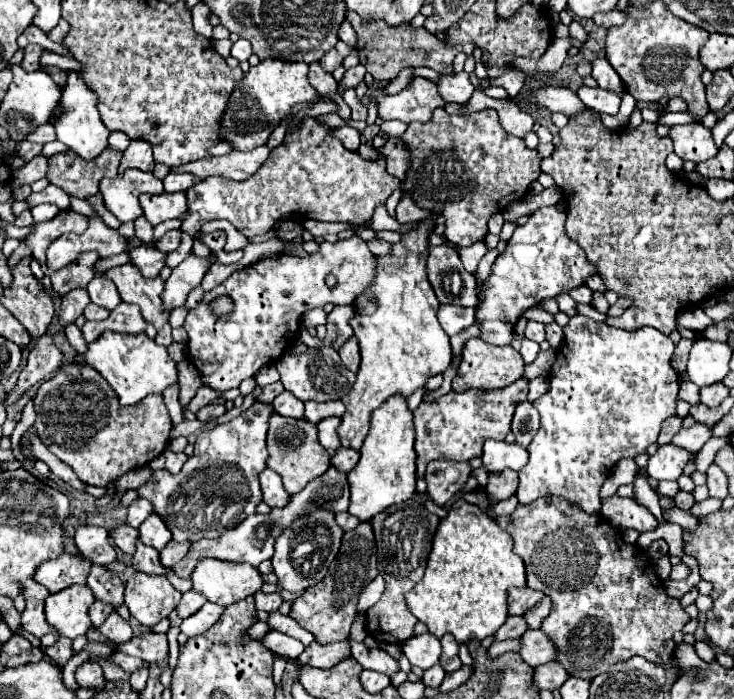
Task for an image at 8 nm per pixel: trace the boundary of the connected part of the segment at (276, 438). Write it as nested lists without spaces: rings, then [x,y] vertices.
[[[274,414],[270,418],[268,428],[268,468],[278,472],[282,476],[286,492],[292,496],[300,492],[308,482],[318,478],[330,468],[330,454],[328,450],[318,442],[316,426],[308,422],[306,418],[286,418],[282,414]]]

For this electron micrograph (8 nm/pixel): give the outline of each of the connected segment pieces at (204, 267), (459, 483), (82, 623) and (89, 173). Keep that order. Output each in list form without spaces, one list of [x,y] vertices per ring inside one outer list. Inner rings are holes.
[[[194,252],[182,264],[178,264],[172,270],[170,278],[166,280],[166,288],[162,292],[164,306],[168,310],[174,310],[174,308],[182,306],[186,296],[188,296],[188,292],[202,282],[202,276],[210,270],[212,264],[214,264],[212,256],[198,258]]]
[[[434,460],[426,468],[426,484],[428,494],[438,506],[446,506],[446,502],[466,484],[470,478],[470,464],[468,462],[454,462],[454,460]]]
[[[70,586],[46,598],[46,620],[66,638],[74,640],[92,628],[88,608],[94,602],[90,586]]]
[[[110,146],[90,162],[70,160],[70,152],[60,152],[50,156],[46,178],[74,198],[90,198],[98,194],[98,182],[102,178],[118,176],[120,158],[122,152],[116,152]]]

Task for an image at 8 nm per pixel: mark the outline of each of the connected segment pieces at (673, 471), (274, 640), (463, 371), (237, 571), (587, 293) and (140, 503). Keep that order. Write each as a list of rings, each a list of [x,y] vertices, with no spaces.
[[[666,444],[660,446],[654,456],[650,456],[646,472],[656,480],[678,480],[690,458],[694,458],[694,452],[684,450],[676,444]]]
[[[276,630],[268,632],[268,634],[262,638],[262,642],[264,642],[272,652],[276,652],[276,654],[280,654],[280,656],[286,656],[286,658],[292,658],[292,660],[296,660],[296,658],[304,652],[304,644],[302,644],[300,640],[290,638],[290,636],[286,636],[286,634],[282,634],[282,632],[276,632]]]
[[[472,338],[464,344],[462,352],[462,364],[458,368],[456,378],[452,380],[452,390],[462,392],[462,390],[494,390],[494,388],[504,388],[514,382],[514,378],[520,378],[524,374],[524,360],[520,352],[516,352],[512,346],[492,346],[482,342],[480,338]]]
[[[204,558],[190,574],[190,582],[192,590],[204,594],[210,602],[230,606],[256,594],[262,586],[262,576],[254,566],[246,566],[244,562],[232,564]]]
[[[578,286],[576,290],[570,290],[568,292],[576,302],[580,302],[580,304],[590,304],[590,300],[592,300],[592,290],[588,288],[588,286]]]
[[[136,498],[130,506],[128,506],[128,518],[126,522],[132,526],[132,528],[138,528],[150,514],[152,514],[152,506],[150,502],[146,502],[144,498]]]

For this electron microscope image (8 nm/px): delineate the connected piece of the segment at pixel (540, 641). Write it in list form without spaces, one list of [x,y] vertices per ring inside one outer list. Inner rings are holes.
[[[526,630],[520,636],[520,650],[518,654],[522,656],[522,660],[526,664],[530,664],[532,668],[546,664],[550,660],[554,660],[556,650],[554,644],[542,634],[542,630]]]

